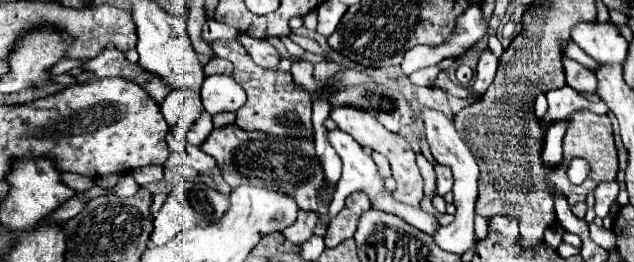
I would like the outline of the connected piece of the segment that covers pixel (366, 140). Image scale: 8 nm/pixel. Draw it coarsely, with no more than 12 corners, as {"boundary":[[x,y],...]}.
{"boundary":[[333,108],[337,128],[387,156],[397,202],[419,208],[423,176],[409,142],[357,108]]}

